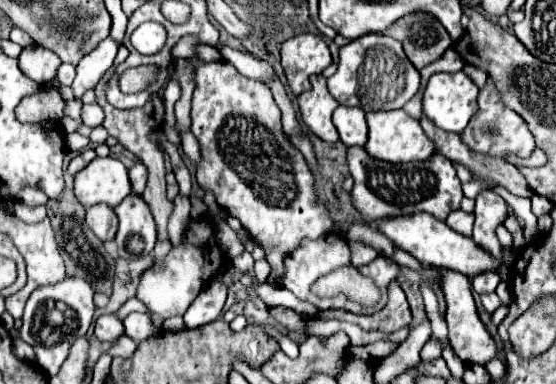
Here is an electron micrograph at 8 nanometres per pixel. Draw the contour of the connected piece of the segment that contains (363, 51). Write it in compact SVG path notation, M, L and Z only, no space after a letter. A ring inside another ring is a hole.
M369 33L341 47L339 67L327 79L329 93L339 105L361 107L365 113L381 109L401 109L419 89L419 71L405 57L403 45L387 35Z

